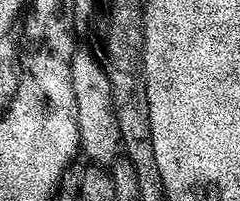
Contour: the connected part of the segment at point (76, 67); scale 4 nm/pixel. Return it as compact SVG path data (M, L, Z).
M74 49L73 63L71 64L71 88L75 88L75 108L79 120L80 153L89 157L93 164L109 164L122 151L119 124L115 120L115 108L111 104L111 80L107 80L107 72L102 59L97 58L89 50Z

